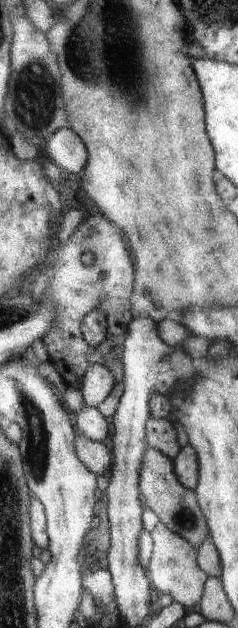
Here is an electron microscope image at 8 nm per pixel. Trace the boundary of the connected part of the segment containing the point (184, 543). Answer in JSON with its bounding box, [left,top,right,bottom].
[148,522,209,611]

